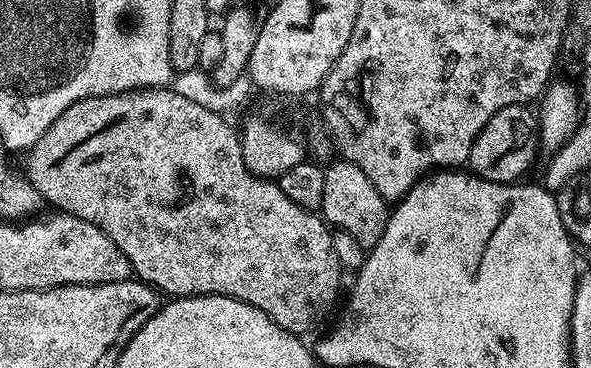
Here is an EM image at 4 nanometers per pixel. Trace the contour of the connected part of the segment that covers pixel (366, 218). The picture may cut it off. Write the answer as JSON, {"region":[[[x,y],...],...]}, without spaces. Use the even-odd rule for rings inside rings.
{"region":[[[336,160],[332,167],[324,170],[322,180],[322,204],[319,213],[329,227],[346,232],[358,240],[365,252],[372,250],[382,240],[382,232],[386,232],[390,203],[380,195],[378,188],[370,184],[370,179],[352,162]]]}

